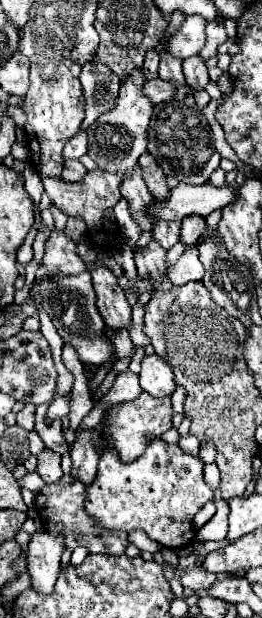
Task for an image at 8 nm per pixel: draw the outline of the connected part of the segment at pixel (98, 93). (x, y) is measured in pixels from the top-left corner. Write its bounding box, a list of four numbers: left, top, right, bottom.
[80,62,120,130]

